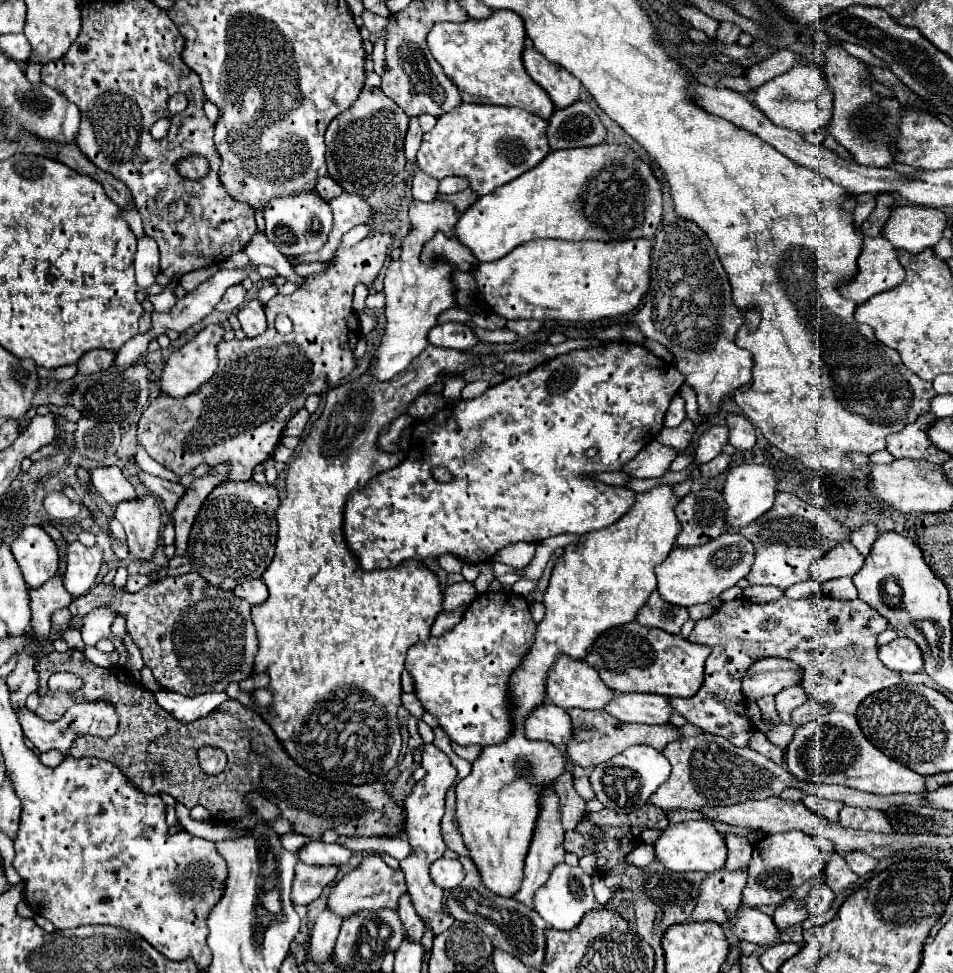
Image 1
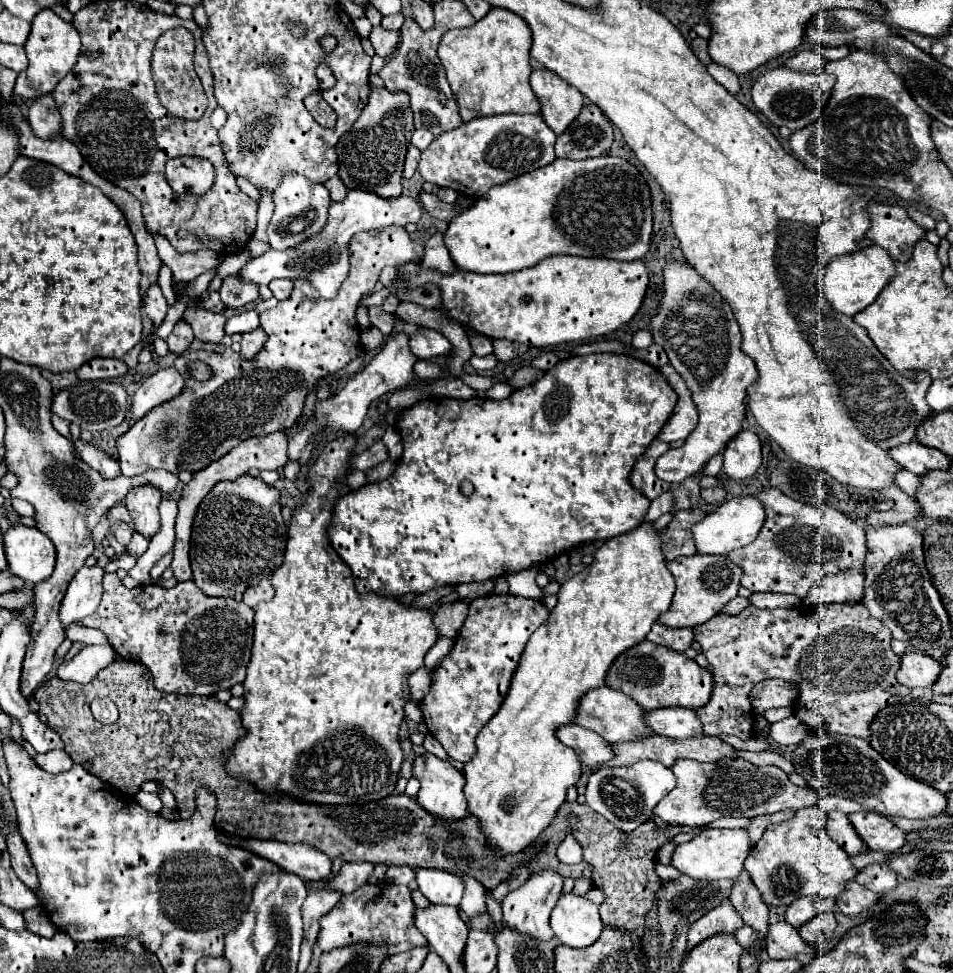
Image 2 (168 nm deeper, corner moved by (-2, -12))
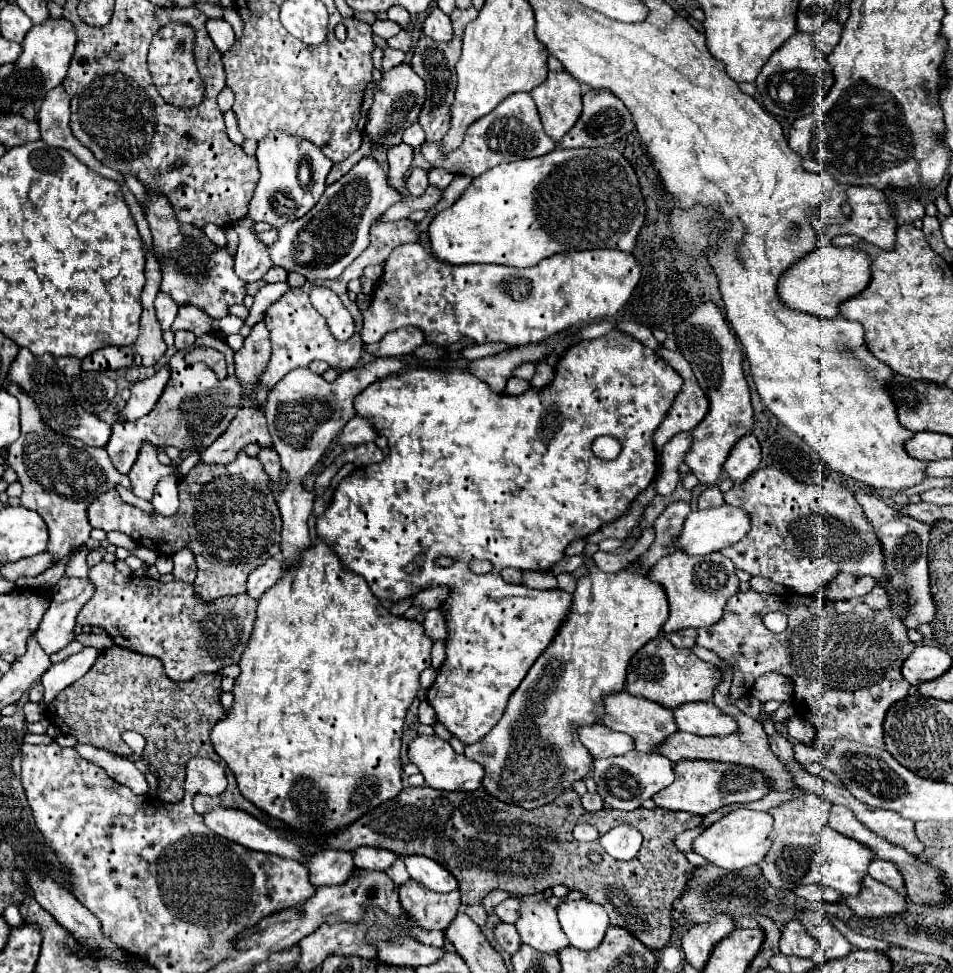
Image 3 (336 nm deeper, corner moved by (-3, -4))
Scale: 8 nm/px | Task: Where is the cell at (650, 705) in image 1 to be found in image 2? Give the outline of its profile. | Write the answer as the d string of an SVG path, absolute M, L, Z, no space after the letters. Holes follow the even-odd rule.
M667 707L667 709L653 709L643 713L647 727L663 737L673 739L687 739L703 735L703 727L695 711L685 707Z

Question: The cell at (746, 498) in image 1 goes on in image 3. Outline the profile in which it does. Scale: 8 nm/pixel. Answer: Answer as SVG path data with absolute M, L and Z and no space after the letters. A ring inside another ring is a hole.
M720 505L720 507L712 507L712 509L696 509L692 511L684 525L682 525L682 533L672 541L674 551L682 551L688 555L708 555L714 551L720 551L728 545L734 545L736 541L740 541L750 529L750 521L748 515L742 509L732 509L730 505Z

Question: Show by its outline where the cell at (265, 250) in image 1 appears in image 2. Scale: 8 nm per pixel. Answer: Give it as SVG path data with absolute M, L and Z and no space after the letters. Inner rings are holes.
M251 239L249 241L249 247L247 247L247 253L251 255L251 259L255 259L255 257L261 257L263 253L267 253L269 251L269 245L267 243L263 243L263 241L259 241L259 239Z

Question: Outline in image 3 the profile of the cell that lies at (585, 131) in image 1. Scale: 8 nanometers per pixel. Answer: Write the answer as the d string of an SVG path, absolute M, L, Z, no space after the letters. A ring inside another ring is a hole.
M590 89L588 93L582 95L584 101L584 111L580 115L580 119L576 121L576 125L562 137L560 147L602 147L608 143L618 141L620 137L624 137L626 133L634 131L634 121L630 111L626 109L626 105L608 89Z

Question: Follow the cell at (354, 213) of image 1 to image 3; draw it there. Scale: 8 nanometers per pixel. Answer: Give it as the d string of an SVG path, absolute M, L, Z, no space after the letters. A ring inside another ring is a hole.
M368 155L336 183L328 185L312 211L280 227L278 241L270 245L272 263L286 271L298 271L308 277L308 281L340 277L340 273L368 247L370 225L396 201L400 201L400 195L388 187L384 167Z

